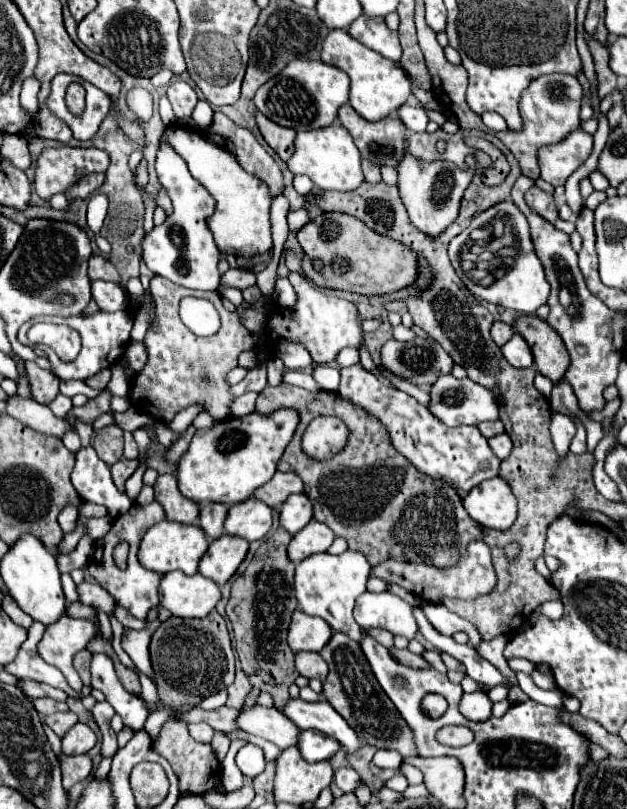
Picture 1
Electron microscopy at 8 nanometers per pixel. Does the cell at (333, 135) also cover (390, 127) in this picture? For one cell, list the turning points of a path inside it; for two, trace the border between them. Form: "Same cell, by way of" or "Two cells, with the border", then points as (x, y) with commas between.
Two cells, with the border (337, 121), (348, 130), (350, 136), (354, 139), (361, 158)

